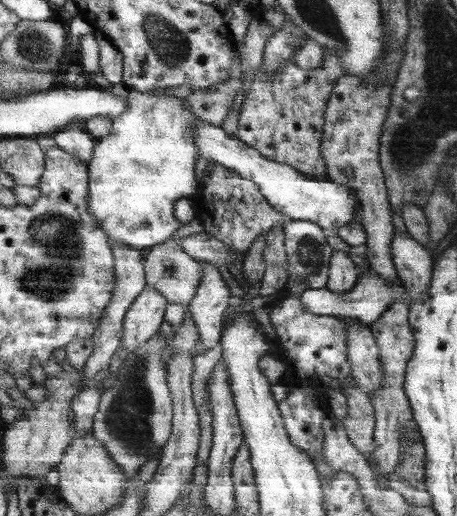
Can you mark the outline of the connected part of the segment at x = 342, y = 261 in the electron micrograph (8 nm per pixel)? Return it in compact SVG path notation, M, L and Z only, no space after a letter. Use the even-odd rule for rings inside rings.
M334 250L330 261L330 275L327 287L340 295L351 292L360 276L360 269L345 251Z

